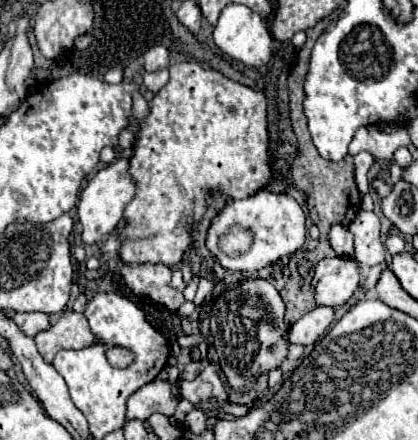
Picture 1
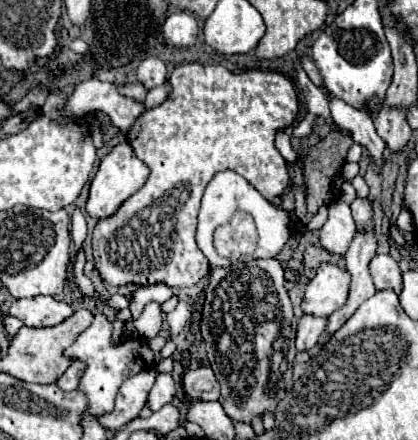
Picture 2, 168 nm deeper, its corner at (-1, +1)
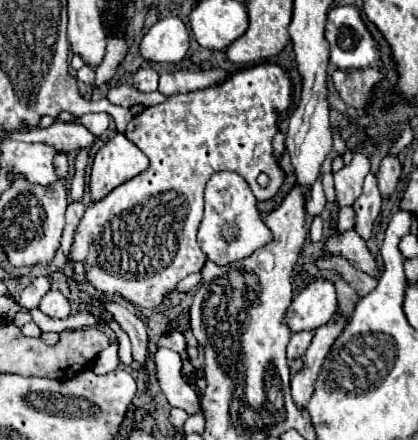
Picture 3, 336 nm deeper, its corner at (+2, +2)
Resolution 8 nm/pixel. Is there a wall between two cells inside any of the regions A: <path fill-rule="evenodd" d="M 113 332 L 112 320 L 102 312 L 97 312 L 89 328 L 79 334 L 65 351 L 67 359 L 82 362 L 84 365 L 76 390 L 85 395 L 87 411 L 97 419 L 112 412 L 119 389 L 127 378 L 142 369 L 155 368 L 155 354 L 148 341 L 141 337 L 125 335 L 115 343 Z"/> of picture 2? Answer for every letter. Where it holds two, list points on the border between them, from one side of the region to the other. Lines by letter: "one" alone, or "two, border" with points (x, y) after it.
A: one

